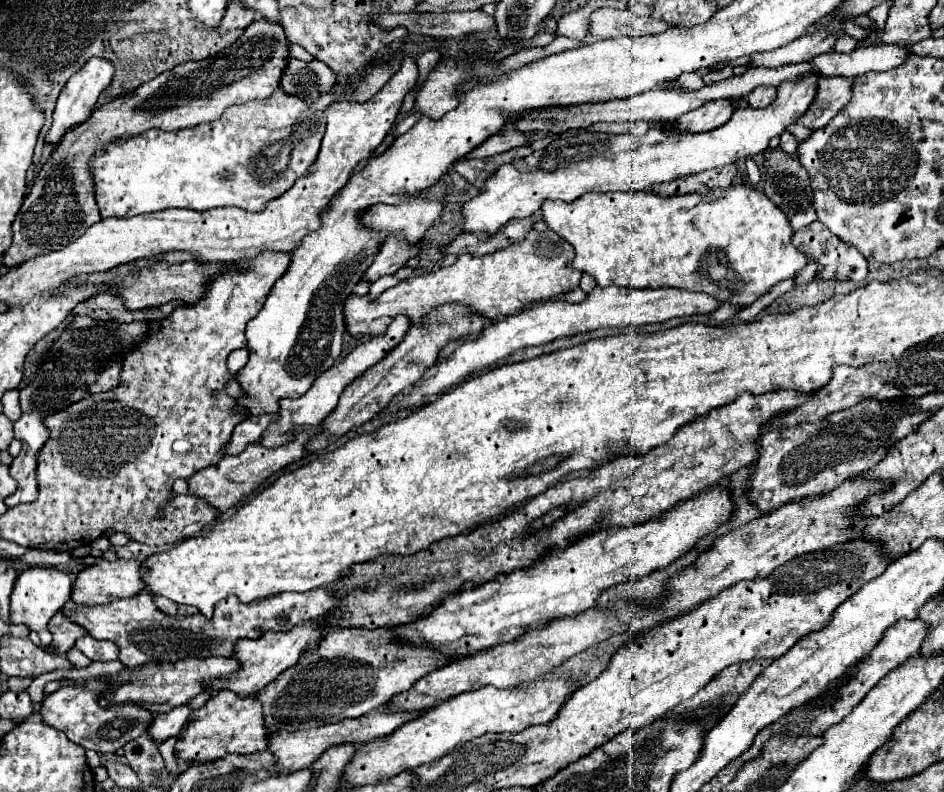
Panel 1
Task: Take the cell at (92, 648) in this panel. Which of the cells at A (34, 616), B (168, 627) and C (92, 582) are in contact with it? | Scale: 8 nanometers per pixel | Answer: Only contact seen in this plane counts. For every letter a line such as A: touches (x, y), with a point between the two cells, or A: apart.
A: apart
B: touches (107, 641)
C: apart

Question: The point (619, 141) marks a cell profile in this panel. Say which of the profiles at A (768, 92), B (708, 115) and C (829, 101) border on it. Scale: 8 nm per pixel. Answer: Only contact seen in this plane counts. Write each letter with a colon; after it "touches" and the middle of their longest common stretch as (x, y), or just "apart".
A: touches (768, 105)
B: touches (704, 131)
C: touches (811, 100)

